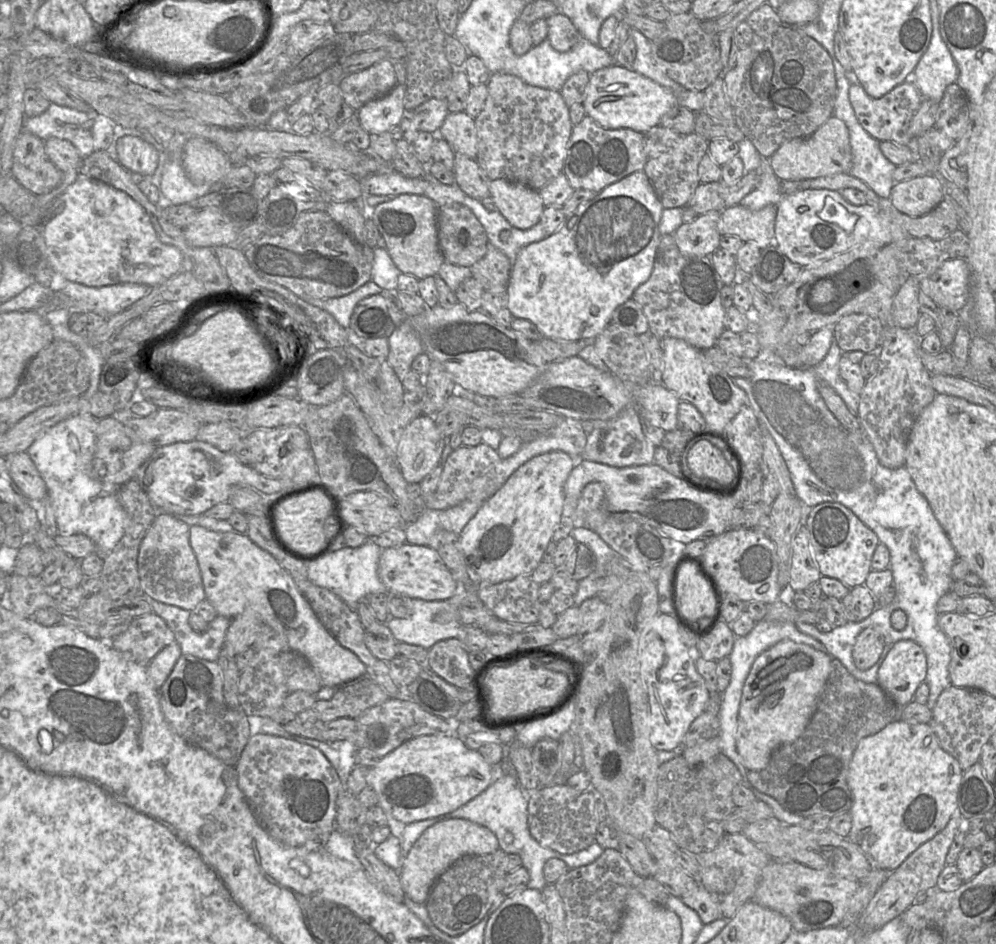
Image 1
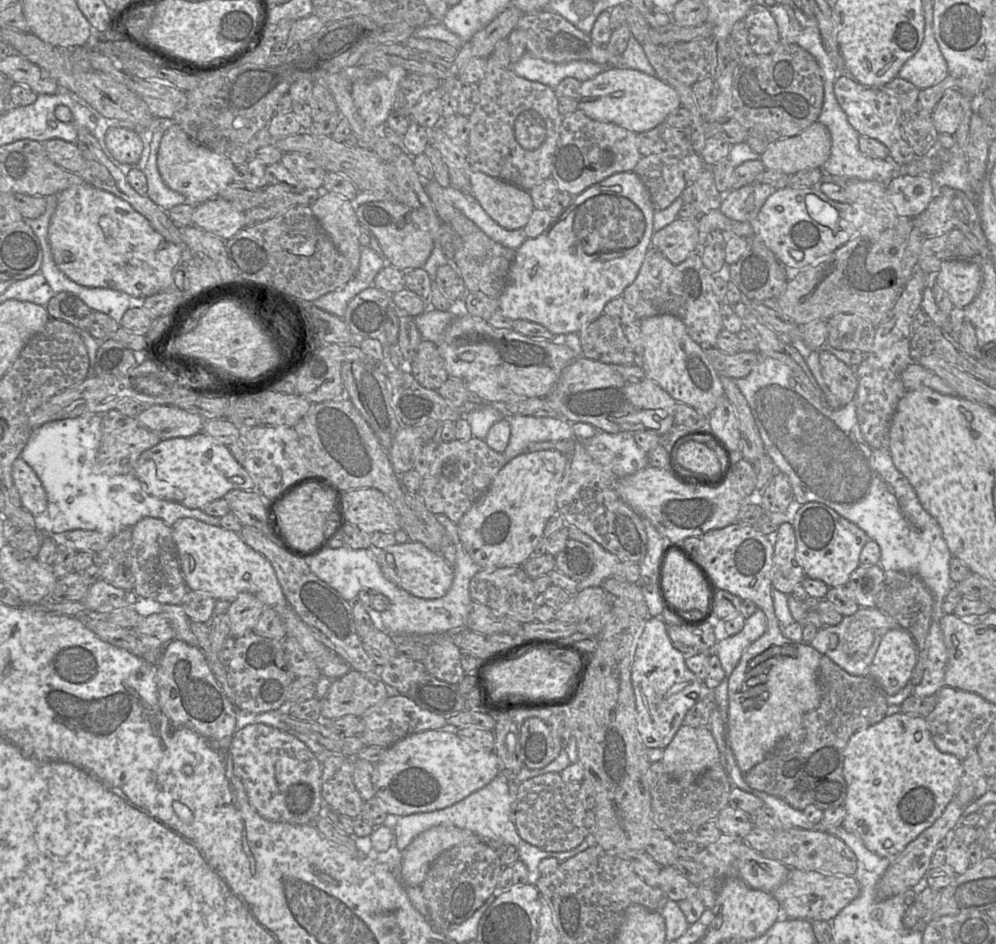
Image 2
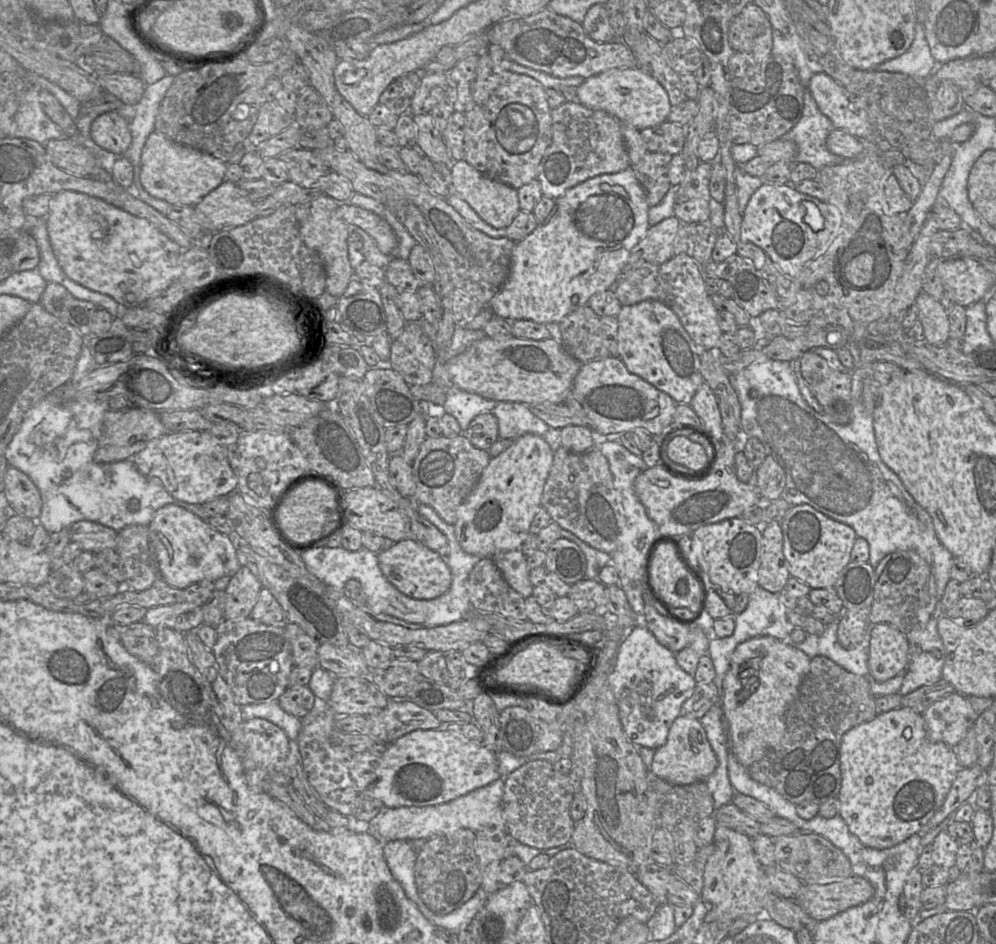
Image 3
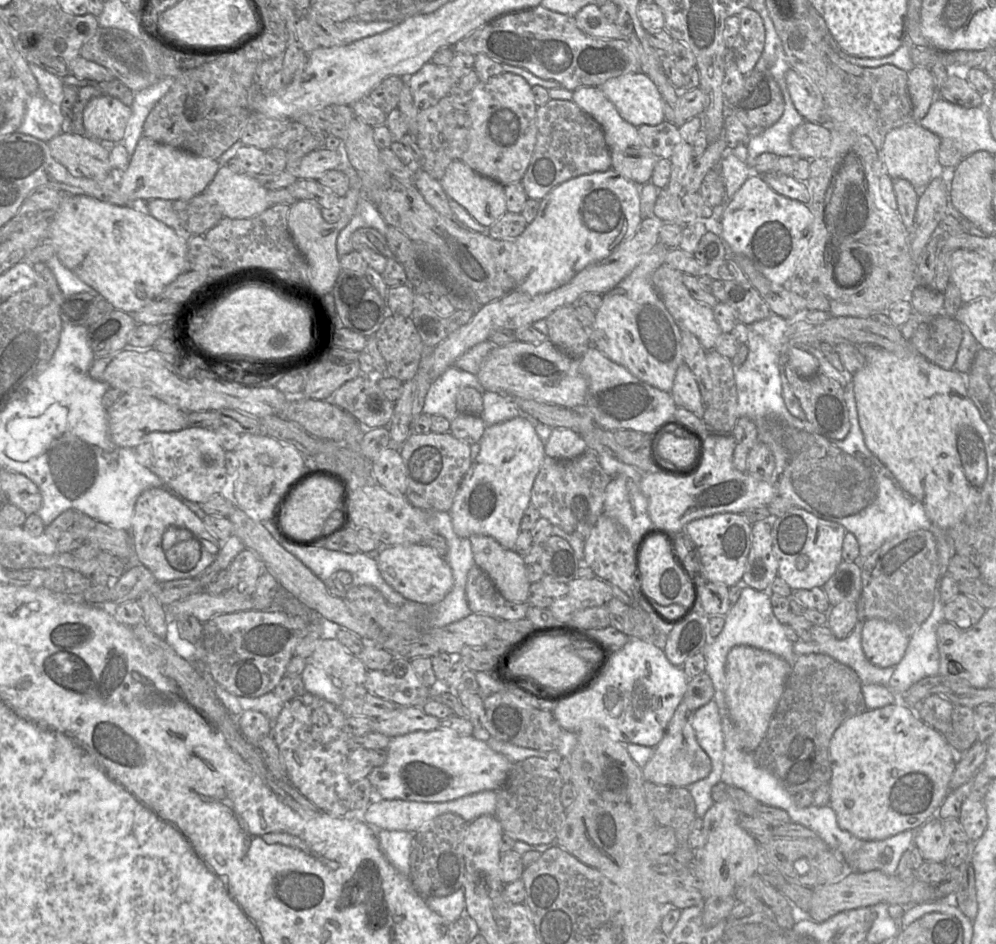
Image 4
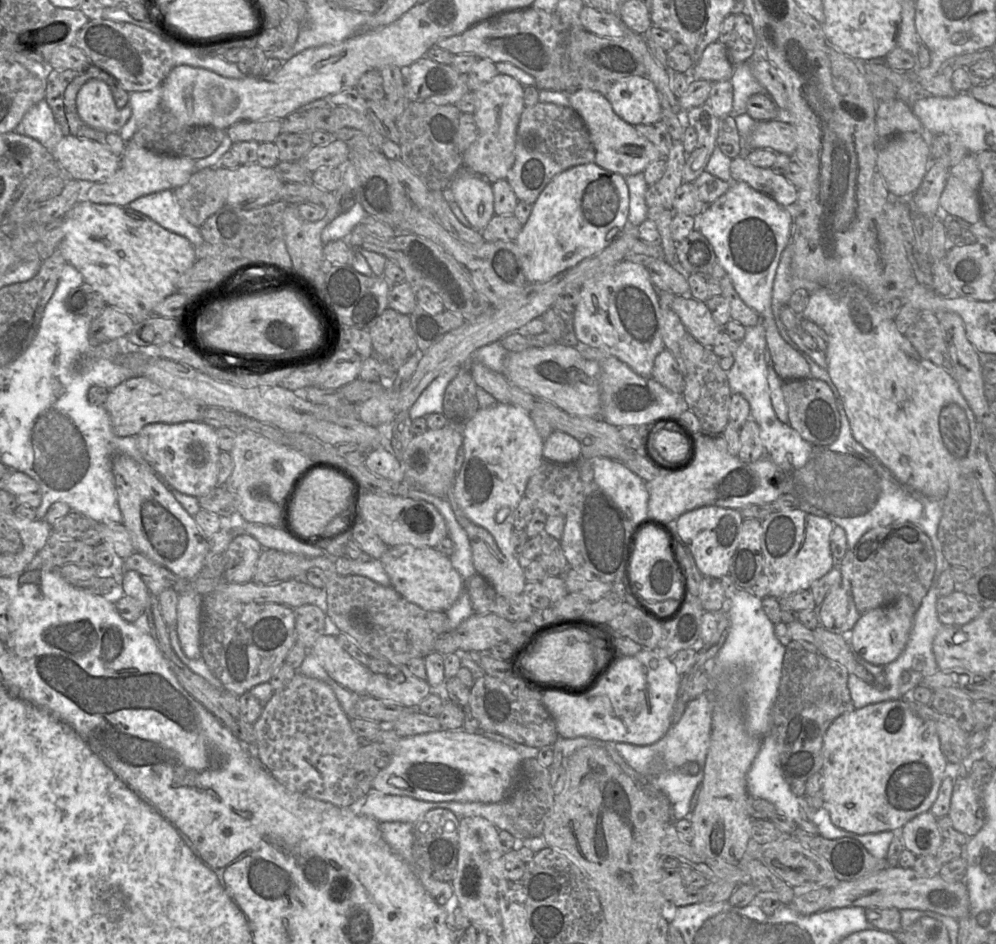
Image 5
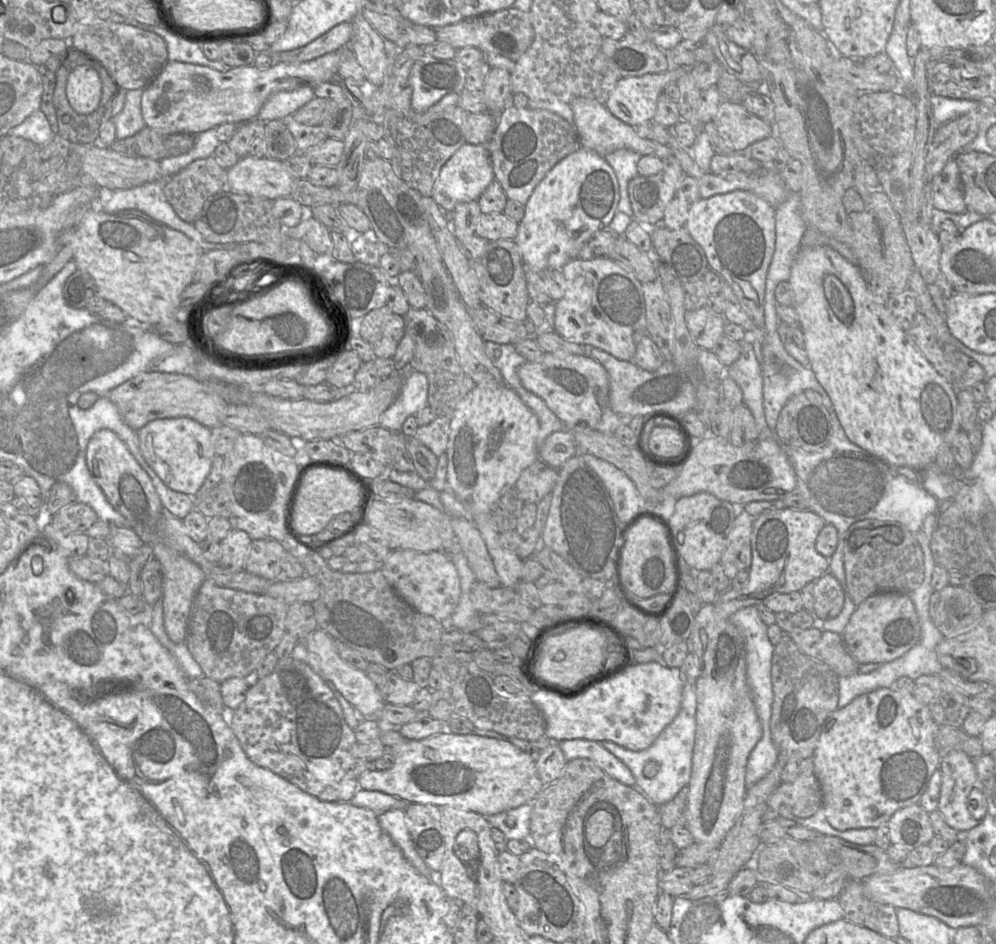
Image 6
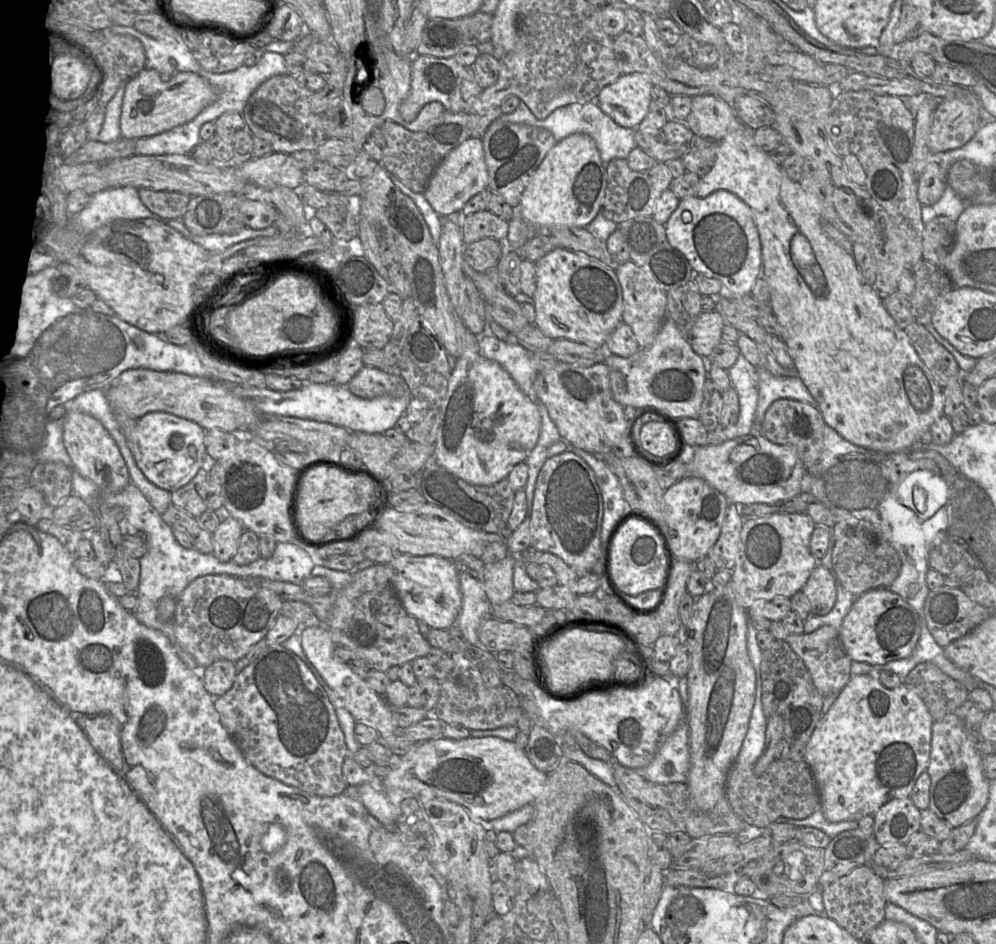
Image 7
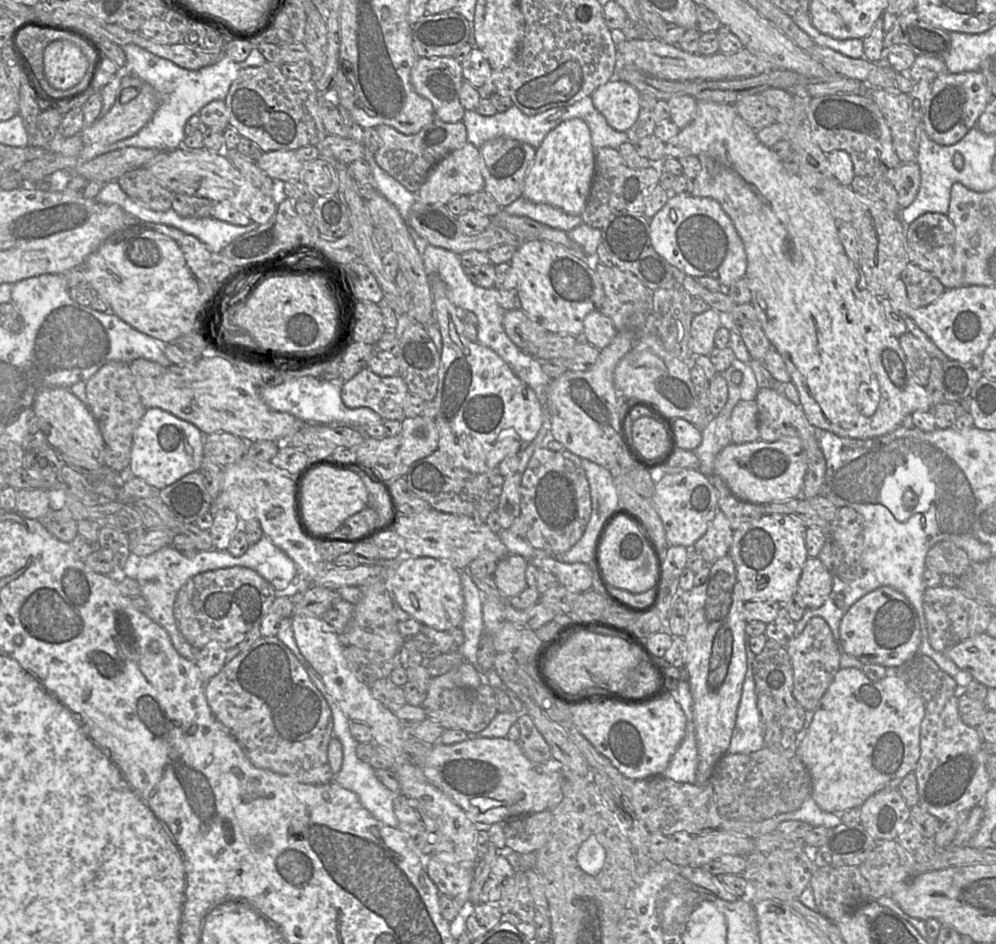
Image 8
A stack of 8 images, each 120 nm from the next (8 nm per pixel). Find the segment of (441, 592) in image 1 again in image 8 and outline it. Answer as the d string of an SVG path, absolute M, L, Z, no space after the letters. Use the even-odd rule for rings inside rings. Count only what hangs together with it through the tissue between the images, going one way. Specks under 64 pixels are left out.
M432 557L405 558L394 568L386 568L386 586L395 604L422 625L450 632L460 627L464 617L464 596L460 571L449 562Z

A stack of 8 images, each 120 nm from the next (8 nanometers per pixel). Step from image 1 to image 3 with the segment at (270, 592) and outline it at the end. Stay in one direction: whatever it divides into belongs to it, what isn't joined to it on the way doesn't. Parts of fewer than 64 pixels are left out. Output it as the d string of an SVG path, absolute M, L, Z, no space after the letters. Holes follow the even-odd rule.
M175 504L158 509L148 524L152 553L160 577L169 585L186 589L202 580L215 582L223 576L233 576L242 566L234 540L214 529L207 521Z

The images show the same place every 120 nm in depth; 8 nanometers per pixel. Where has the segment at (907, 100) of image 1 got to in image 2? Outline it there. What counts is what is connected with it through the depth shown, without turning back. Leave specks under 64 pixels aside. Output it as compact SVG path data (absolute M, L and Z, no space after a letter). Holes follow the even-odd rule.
M842 75L837 77L834 82L833 90L837 102L845 112L847 119L852 127L859 133L859 135L876 139L884 144L889 149L889 159L895 162L898 166L906 166L907 164L911 163L916 157L923 157L916 156L913 149L901 135L901 109L896 98L894 98L893 96L889 96L881 89L867 87L857 82L850 75Z

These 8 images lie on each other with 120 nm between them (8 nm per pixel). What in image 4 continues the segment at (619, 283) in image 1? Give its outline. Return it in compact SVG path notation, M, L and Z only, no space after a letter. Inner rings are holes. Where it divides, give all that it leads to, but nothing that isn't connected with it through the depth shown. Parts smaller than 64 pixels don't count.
M610 169L577 176L554 187L541 201L536 218L518 237L505 241L516 242L509 260L508 273L515 282L515 291L529 295L550 292L569 282L590 264L609 256L621 243L631 239L642 222L640 185Z

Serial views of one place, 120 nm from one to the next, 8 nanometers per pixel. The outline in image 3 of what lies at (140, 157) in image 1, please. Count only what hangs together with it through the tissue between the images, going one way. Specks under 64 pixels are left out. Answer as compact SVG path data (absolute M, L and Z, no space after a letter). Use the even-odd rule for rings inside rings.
M115 111L99 115L90 129L92 140L117 156L124 156L132 142L128 120Z

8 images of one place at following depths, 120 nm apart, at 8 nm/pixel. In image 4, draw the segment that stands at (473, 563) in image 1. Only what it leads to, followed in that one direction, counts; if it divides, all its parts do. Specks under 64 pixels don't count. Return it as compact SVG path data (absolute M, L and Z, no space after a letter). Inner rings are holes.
M523 414L508 421L487 426L479 445L479 453L463 478L450 510L453 528L460 537L490 536L503 547L514 550L521 531L521 519L530 505L532 487L546 456L545 446L537 435L534 421Z

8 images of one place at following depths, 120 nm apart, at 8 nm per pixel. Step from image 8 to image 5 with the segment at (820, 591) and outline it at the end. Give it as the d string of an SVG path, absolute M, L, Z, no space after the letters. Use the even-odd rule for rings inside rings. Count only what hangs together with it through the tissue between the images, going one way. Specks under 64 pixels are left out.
M842 586L831 588L817 608L820 626L838 633L848 614L848 595Z

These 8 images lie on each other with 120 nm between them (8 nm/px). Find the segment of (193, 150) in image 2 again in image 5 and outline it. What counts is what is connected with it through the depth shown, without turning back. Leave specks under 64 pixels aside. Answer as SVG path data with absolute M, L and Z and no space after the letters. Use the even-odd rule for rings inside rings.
M134 143L128 146L126 144L126 150L114 176L103 182L92 183L83 200L127 207L139 197L162 190L174 190L186 184L196 171L195 161L185 157L158 154Z

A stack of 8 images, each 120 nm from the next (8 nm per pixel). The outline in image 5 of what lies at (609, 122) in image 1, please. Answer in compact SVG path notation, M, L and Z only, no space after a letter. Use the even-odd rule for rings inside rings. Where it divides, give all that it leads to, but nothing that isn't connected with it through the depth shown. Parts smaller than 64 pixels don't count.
M633 76L613 82L605 96L614 112L633 126L652 124L662 118L658 92L645 76Z

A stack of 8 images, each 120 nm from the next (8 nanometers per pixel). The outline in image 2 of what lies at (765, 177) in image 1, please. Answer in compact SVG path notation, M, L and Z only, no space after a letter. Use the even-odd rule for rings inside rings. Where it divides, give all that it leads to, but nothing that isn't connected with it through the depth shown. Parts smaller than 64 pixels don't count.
M756 182L738 189L730 189L724 194L719 210L732 220L752 222L775 190L768 184Z

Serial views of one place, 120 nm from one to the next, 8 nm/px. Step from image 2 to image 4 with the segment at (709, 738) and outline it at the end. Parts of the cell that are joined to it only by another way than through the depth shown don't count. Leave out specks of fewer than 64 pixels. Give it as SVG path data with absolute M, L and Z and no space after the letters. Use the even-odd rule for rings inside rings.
M683 699L675 711L663 739L654 749L651 759L642 769L645 781L663 786L686 788L710 774L712 770L711 759L697 742L692 726L694 712Z

